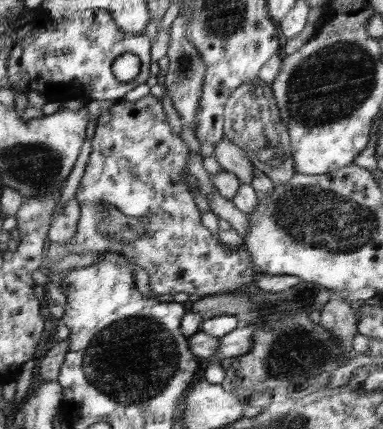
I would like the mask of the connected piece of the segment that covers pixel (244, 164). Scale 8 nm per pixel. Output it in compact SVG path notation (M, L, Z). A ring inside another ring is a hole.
M223 136L214 145L214 156L223 170L236 176L241 183L250 183L254 166L237 143Z

